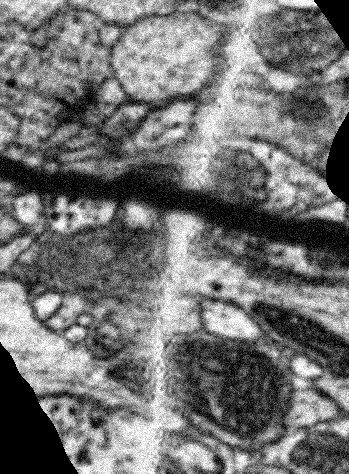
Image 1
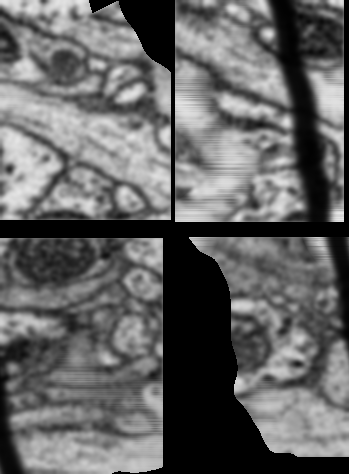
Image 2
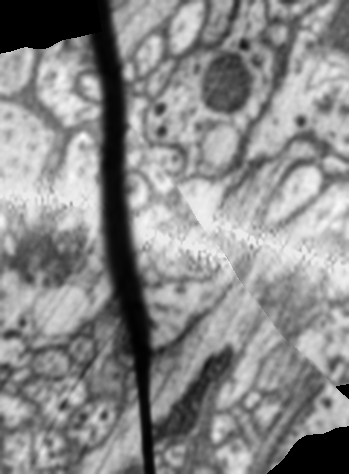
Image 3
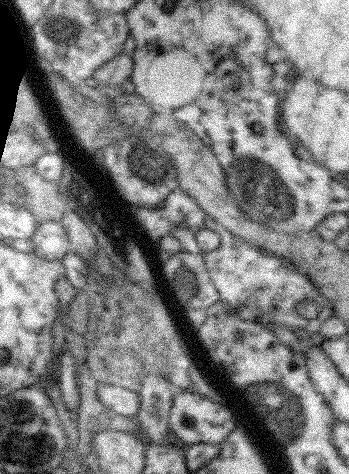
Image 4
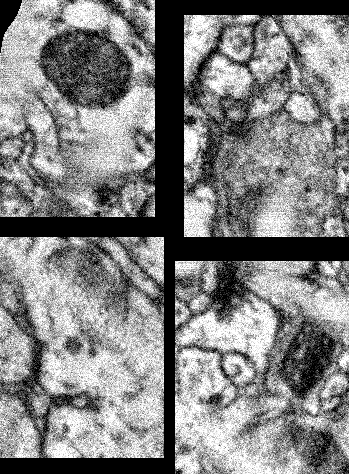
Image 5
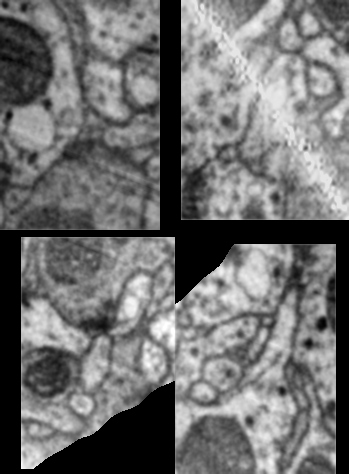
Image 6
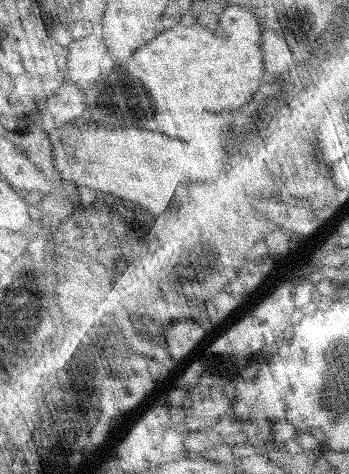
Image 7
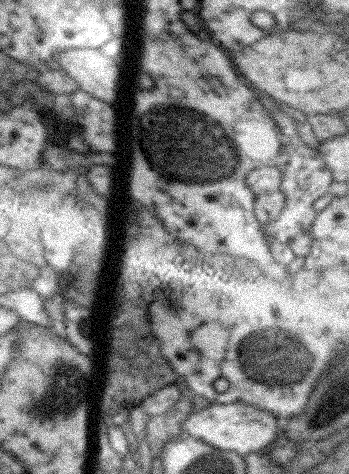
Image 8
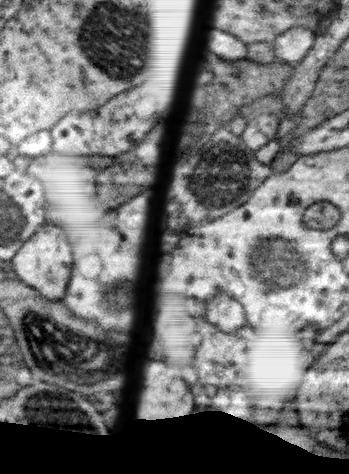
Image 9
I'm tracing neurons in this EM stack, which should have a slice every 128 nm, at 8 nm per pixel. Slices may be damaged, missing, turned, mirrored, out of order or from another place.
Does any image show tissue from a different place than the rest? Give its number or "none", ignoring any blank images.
7

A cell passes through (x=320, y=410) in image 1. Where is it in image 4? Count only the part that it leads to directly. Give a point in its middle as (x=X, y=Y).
(x=123, y=455)

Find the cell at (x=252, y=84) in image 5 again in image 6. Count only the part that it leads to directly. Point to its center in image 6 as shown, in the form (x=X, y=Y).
(x=102, y=82)

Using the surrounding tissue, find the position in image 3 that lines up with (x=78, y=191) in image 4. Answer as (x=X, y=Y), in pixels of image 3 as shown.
(x=188, y=425)

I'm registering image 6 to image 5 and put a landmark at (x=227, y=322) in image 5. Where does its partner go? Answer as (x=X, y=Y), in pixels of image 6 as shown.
(x=344, y=52)

